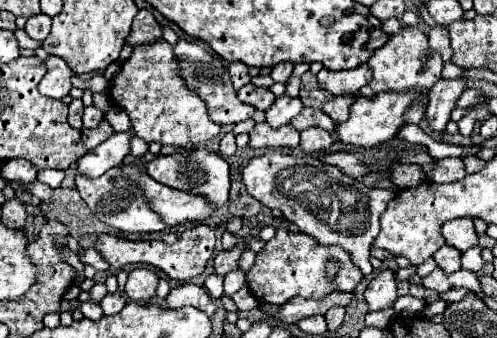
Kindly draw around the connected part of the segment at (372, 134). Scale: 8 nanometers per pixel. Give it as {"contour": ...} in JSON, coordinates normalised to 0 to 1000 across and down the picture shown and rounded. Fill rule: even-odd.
{"contour":[[[827,263],[827,275],[763,275],[763,287],[751,287],[751,293],[718,287],[718,299],[706,311],[702,358],[678,370],[682,411],[698,429],[718,429],[718,435],[738,435],[738,441],[791,411],[803,393],[803,382],[815,370],[815,328],[851,275],[859,269]]]}

